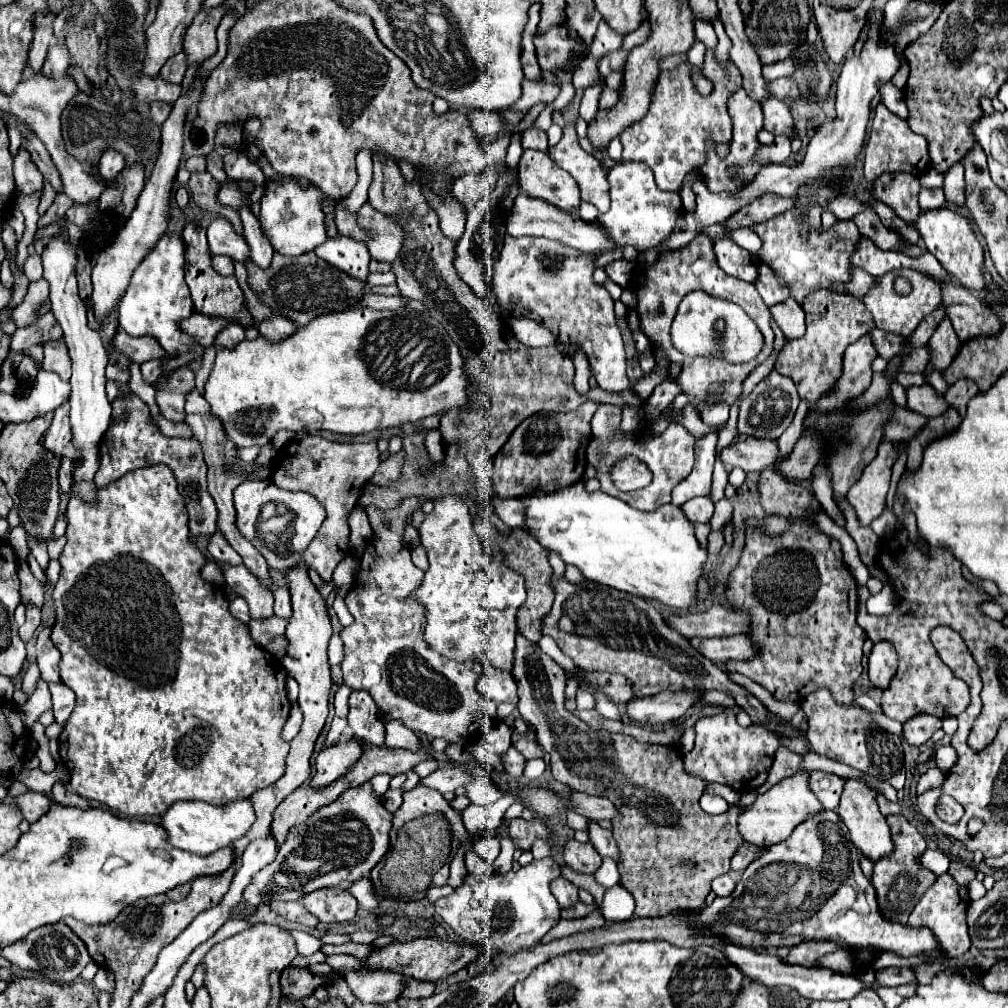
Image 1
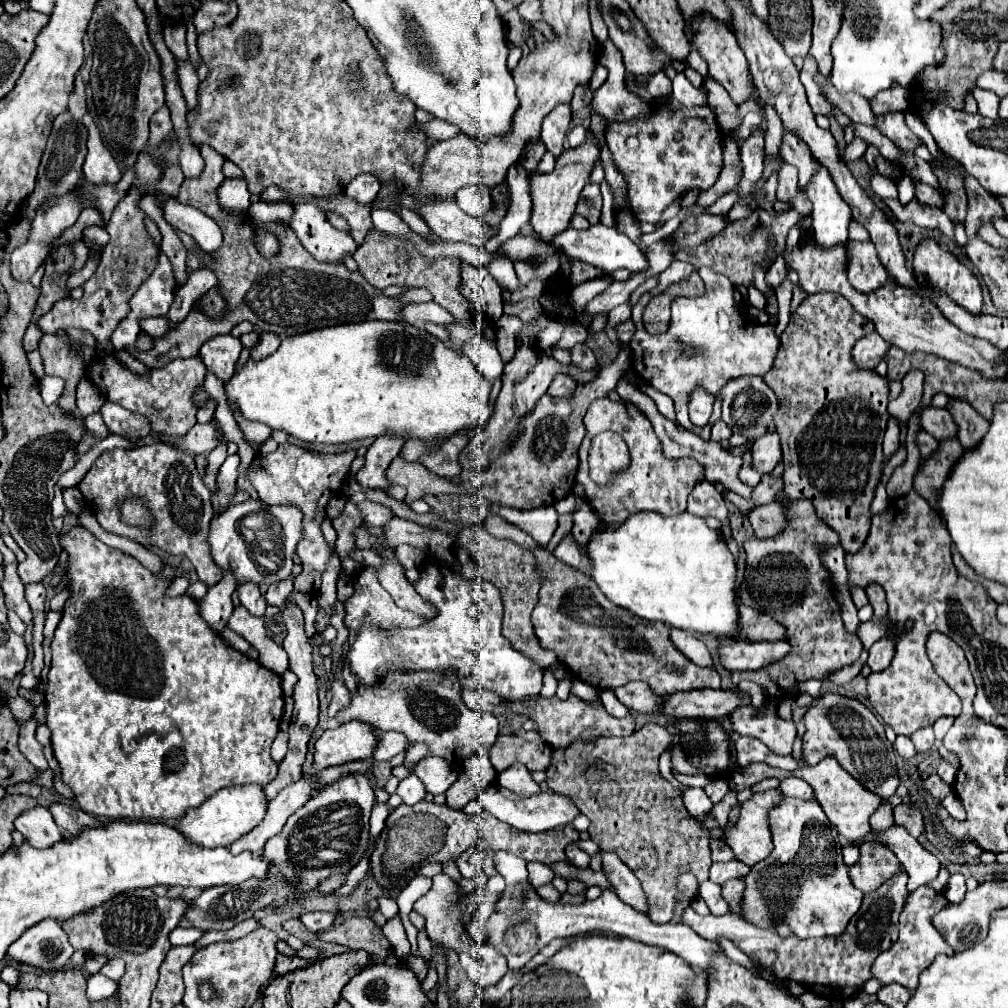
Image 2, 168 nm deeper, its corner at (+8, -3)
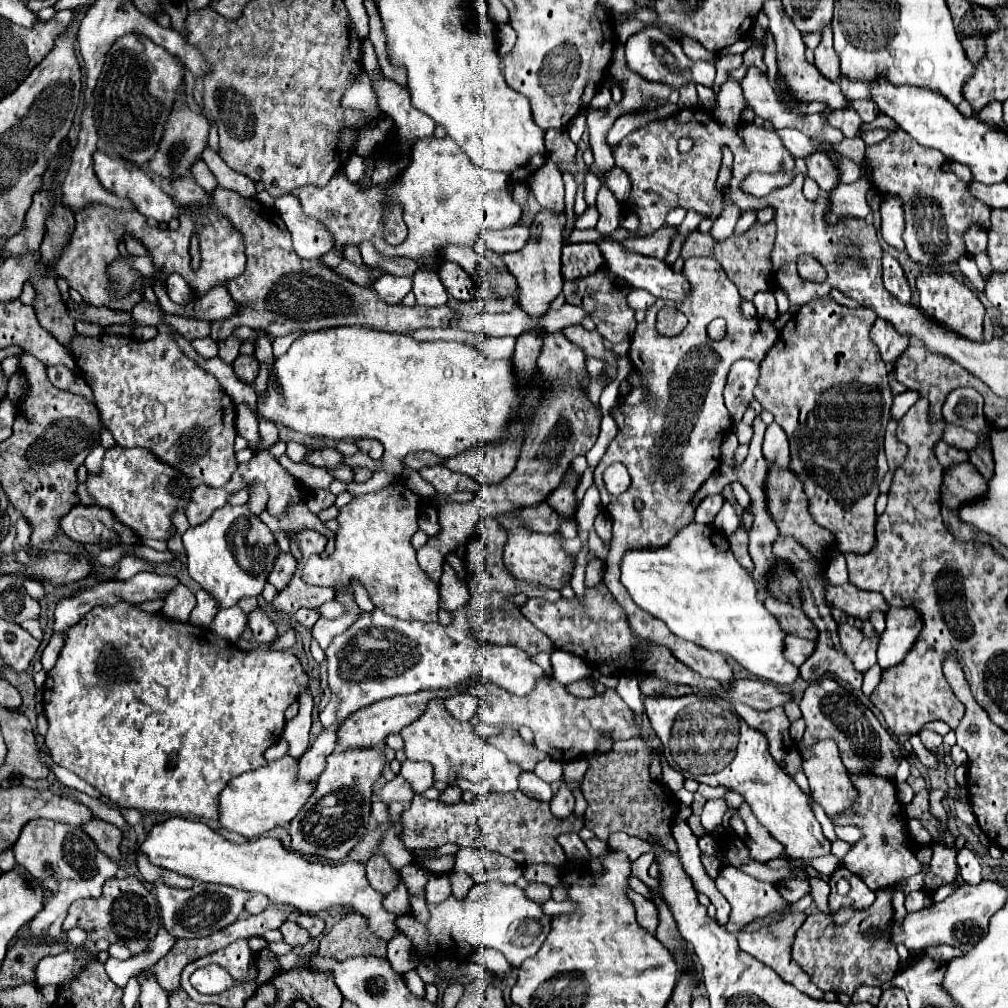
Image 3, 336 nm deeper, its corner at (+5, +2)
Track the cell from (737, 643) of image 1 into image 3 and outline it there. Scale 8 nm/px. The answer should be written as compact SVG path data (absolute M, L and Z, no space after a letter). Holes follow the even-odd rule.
M787 635L785 645L783 645L783 655L787 655L787 659L791 663L795 663L795 667L801 667L805 663L805 659L813 653L813 649L815 649L813 641Z

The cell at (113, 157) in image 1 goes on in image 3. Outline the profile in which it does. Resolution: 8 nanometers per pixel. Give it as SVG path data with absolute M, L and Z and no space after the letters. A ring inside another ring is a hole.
M97 151L97 153L93 155L93 159L95 159L95 175L97 175L97 179L101 181L101 185L103 185L105 189L113 191L113 193L119 195L119 197L129 197L129 199L135 203L135 207L137 207L137 211L139 211L141 215L153 217L153 219L165 221L165 223L169 223L171 219L179 219L179 215L181 215L179 205L175 205L173 199L171 199L167 193L163 193L163 191L151 181L149 175L145 175L145 173L139 171L139 169L129 169L123 161L111 159L111 157L105 155L103 151Z

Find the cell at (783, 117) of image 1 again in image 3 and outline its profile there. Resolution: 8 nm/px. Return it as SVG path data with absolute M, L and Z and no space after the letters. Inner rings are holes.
M815 153L815 155L809 155L805 159L805 165L807 165L807 171L809 171L809 177L817 181L817 185L821 187L821 191L831 191L839 179L837 179L837 171L835 167L831 165L829 157L825 153Z

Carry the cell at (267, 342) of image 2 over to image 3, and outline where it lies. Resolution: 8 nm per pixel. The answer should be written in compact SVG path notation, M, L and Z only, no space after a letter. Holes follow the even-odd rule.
M239 355L233 361L233 369L243 383L253 383L259 375L259 361L255 355Z

